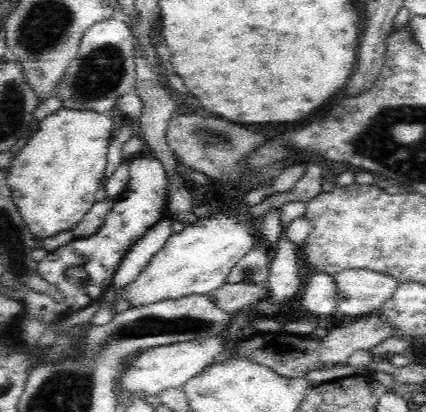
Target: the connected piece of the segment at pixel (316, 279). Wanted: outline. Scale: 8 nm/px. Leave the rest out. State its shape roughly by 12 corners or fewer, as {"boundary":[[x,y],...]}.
{"boundary":[[310,276],[301,295],[307,314],[332,316],[337,312],[334,276]]}

